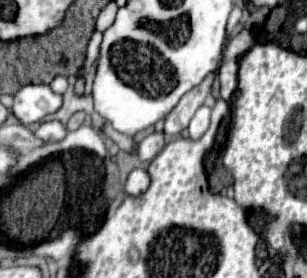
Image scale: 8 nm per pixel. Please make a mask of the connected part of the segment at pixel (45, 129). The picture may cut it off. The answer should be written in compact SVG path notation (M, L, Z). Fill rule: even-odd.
M45 121L45 123L41 123L39 129L35 131L35 137L41 139L41 141L47 141L47 143L61 141L65 135L67 135L67 129L65 129L65 125L59 123L59 121Z

